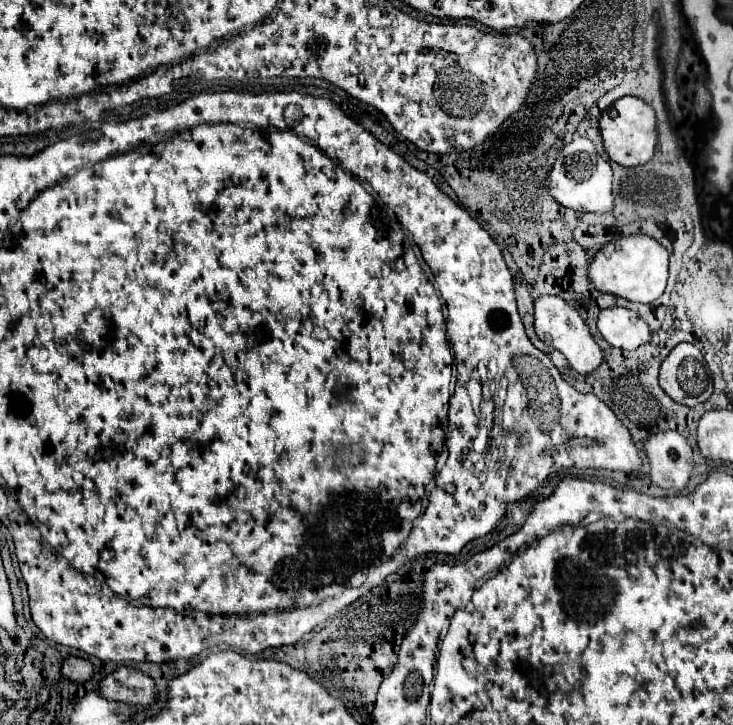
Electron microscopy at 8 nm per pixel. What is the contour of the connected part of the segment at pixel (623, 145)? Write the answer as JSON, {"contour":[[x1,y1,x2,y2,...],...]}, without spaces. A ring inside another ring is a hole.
{"contour":[[625,96,603,112,601,136,603,136,603,146,613,162,617,162,621,166,647,164,655,156,657,138,659,138,657,124,655,124,655,110,647,102,643,102,635,96]]}

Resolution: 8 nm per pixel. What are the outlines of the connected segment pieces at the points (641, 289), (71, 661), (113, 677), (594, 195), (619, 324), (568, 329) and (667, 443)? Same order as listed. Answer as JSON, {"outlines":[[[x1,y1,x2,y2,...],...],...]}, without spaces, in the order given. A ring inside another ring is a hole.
{"outlines":[[[643,234,611,240,591,260,589,278,601,292,621,296,631,302,651,304,663,294,667,284,667,250,657,240]],[[69,656,69,658,63,662,61,674,63,674,65,678,69,678,71,682,75,682,75,684,85,684,85,682,91,680,91,676,93,676,93,666,91,666,91,662,85,660,85,658]],[[121,666,99,684,99,694,107,700,121,700,135,706,151,706,157,700,157,686,141,670]],[[575,136,573,142,559,152,545,186,551,196,565,208,593,214,613,212,613,170,609,162,597,154,595,144,589,138]],[[621,306,601,310,597,328,613,348,623,350,633,350,649,342,653,336,649,324,643,318,639,318,637,312]],[[541,296,539,300,535,300,535,332,547,346,559,350,567,358,569,366,579,374,589,374,603,362,603,352,593,340,587,324,583,324,579,312,575,312,575,308,571,308,559,296]],[[675,430,651,434,645,442,645,452,651,464,651,480,669,490,683,490,693,472,693,448,685,436]]]}

